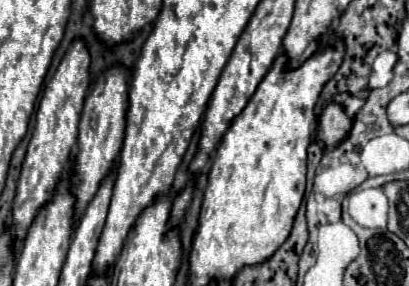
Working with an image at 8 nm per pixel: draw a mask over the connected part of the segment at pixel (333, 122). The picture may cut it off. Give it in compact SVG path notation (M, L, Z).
M330 103L324 107L318 123L318 141L324 143L324 147L334 147L350 133L352 121L346 117L344 109L338 103Z

